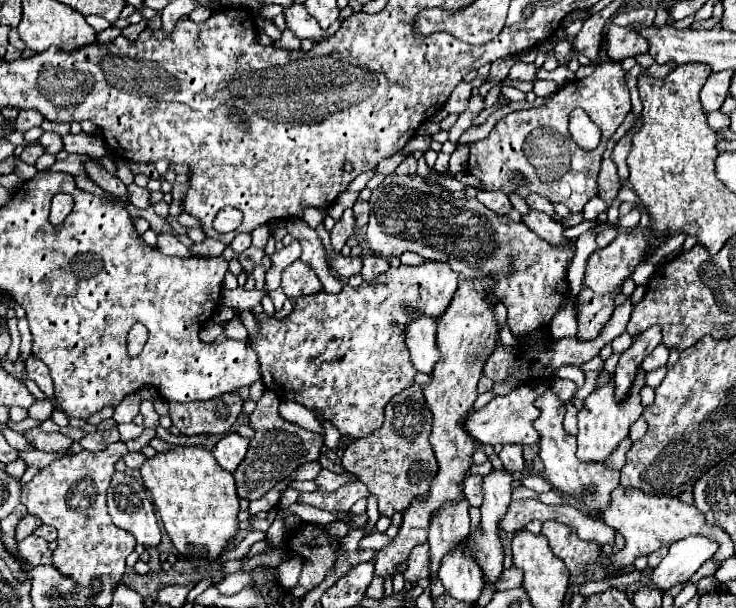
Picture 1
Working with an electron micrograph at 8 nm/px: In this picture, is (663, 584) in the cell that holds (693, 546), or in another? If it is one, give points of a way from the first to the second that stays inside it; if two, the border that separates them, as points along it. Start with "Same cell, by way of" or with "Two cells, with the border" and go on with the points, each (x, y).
Same cell, by way of (669, 565)

